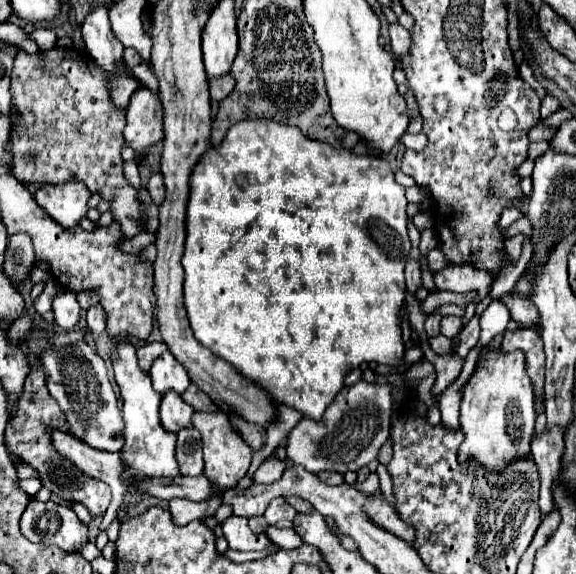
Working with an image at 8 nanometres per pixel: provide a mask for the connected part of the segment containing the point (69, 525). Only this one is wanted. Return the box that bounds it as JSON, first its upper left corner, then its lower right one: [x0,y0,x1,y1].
[20,499,88,551]

